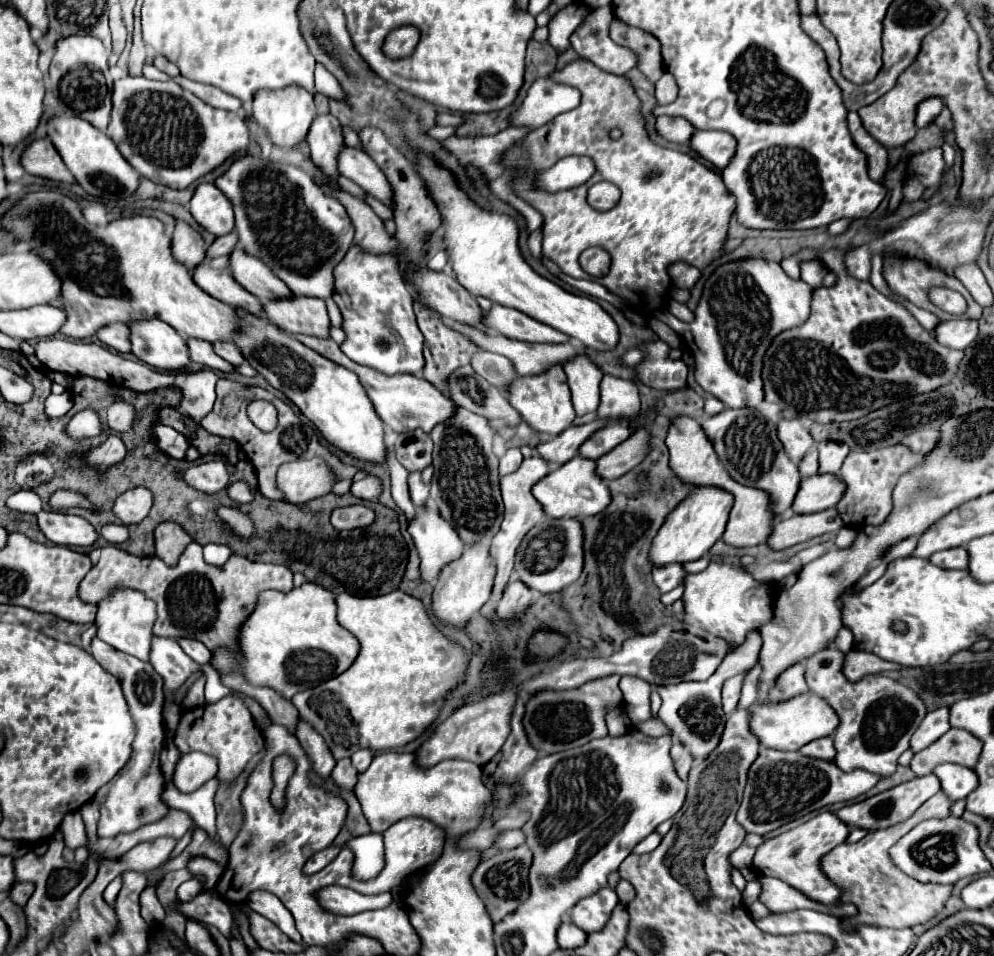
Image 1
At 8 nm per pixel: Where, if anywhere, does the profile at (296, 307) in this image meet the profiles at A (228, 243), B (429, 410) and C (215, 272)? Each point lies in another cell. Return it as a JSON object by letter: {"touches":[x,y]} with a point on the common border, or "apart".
{"A":"apart","B":{"touches":[312,335]},"C":{"touches":[261,306]}}

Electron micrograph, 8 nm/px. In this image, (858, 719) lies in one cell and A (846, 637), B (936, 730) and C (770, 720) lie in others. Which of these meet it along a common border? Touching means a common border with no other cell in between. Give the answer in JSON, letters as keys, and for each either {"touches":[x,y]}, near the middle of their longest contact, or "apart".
{"A":{"touches":[838,649]},"B":{"touches":[915,730]},"C":{"touches":[830,707]}}

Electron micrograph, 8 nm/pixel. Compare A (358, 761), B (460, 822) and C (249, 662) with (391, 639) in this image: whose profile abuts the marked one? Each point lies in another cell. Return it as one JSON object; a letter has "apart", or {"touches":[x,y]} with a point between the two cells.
{"A":{"touches":[364,748]},"B":{"touches":[384,751]},"C":{"touches":[351,663]}}

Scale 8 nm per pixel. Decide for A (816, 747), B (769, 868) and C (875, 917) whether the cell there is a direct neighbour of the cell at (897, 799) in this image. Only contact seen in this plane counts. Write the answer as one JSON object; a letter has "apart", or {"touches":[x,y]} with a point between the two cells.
{"A":"apart","B":{"touches":[843,821]},"C":{"touches":[906,818]}}

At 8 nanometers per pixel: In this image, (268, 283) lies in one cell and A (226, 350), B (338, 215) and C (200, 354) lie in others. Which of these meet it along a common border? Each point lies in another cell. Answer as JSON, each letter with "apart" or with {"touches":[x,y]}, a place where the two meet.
{"A":"apart","B":{"touches":[268,267]},"C":"apart"}

